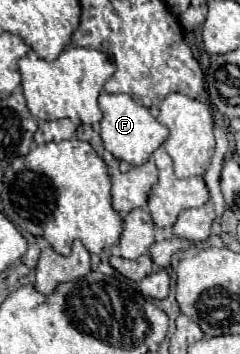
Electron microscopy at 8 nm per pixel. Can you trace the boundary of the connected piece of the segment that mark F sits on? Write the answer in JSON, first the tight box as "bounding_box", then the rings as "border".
{"bounding_box":[99,92,169,166],"border":[[[101,92],[99,96],[99,108],[103,112],[101,120],[101,138],[105,148],[117,158],[125,160],[131,166],[141,166],[145,164],[151,154],[167,140],[169,130],[149,112],[149,108],[141,106],[127,94],[107,94]]]}

